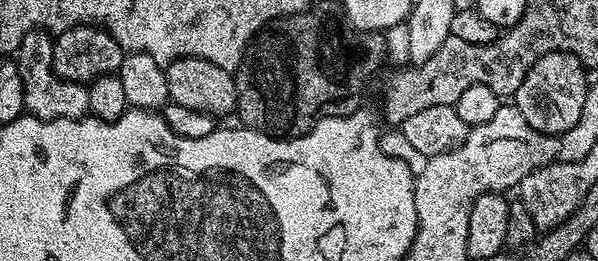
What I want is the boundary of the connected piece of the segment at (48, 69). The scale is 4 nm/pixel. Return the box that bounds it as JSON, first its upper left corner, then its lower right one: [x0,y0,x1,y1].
[16,30,88,120]

